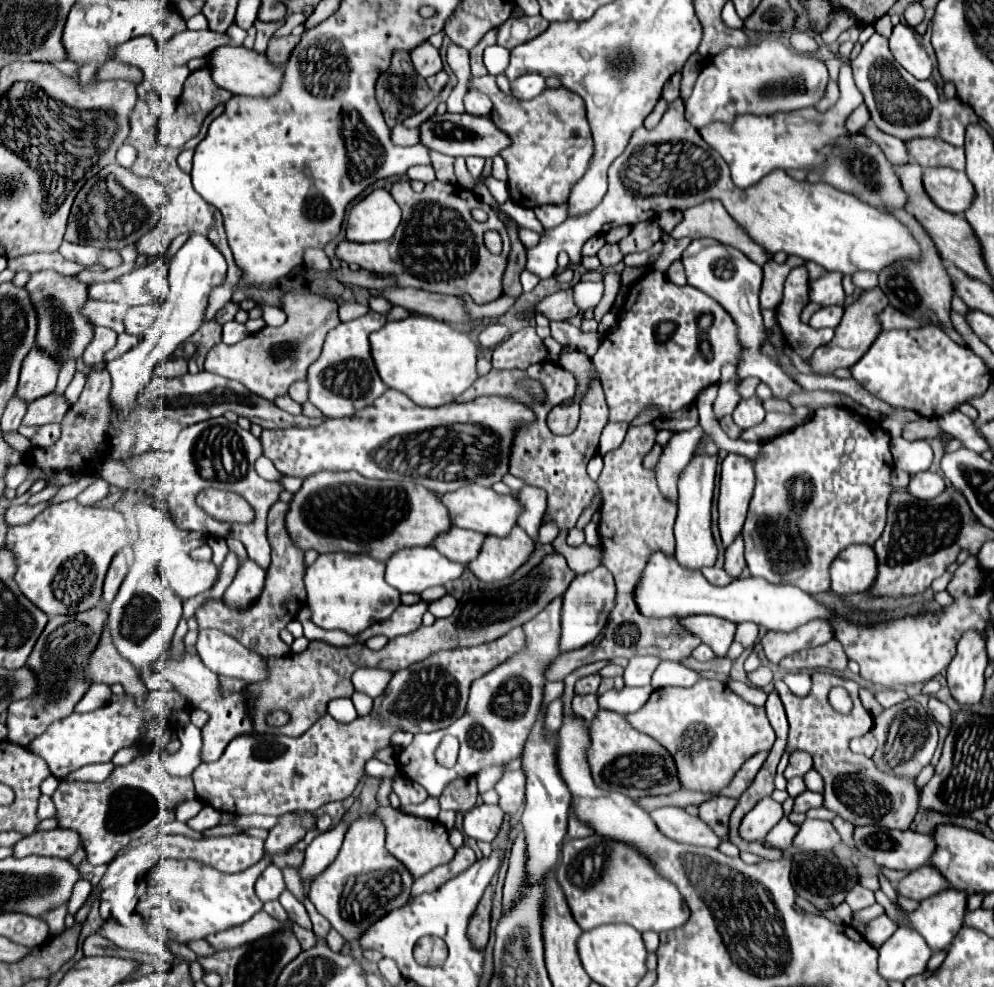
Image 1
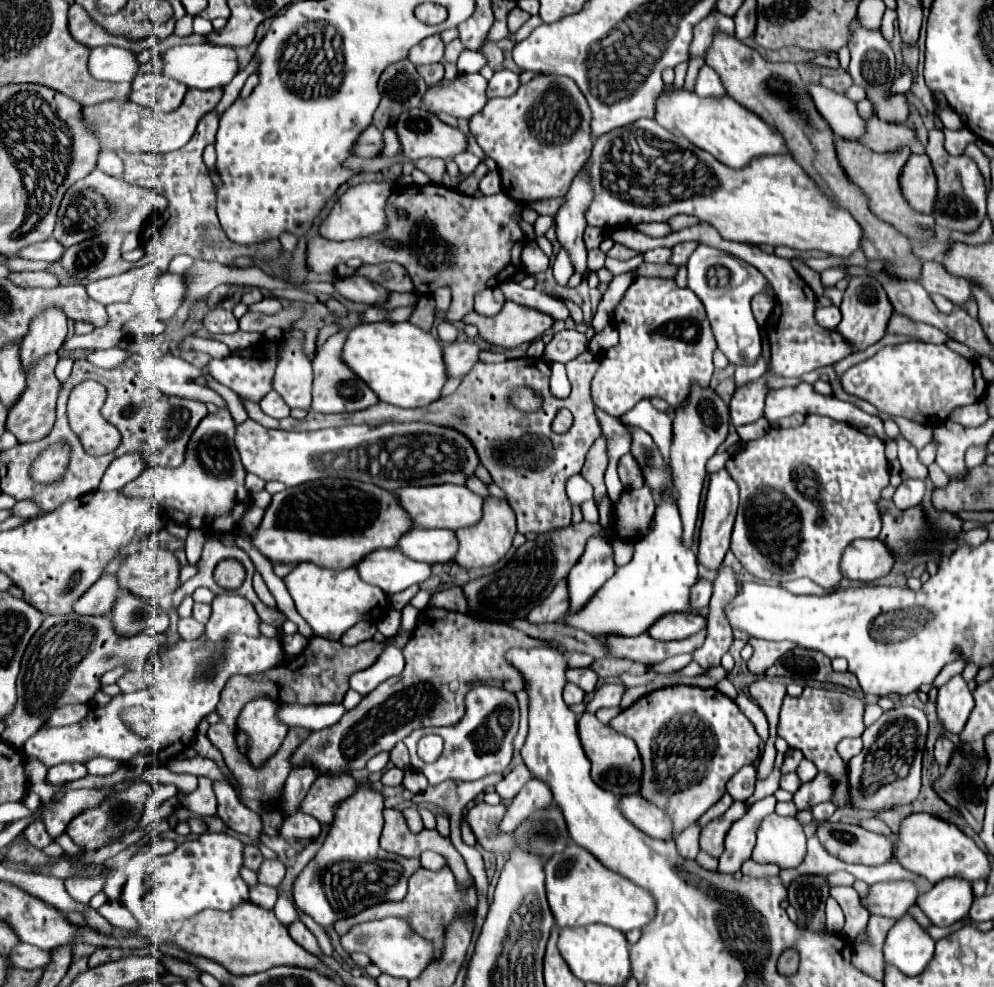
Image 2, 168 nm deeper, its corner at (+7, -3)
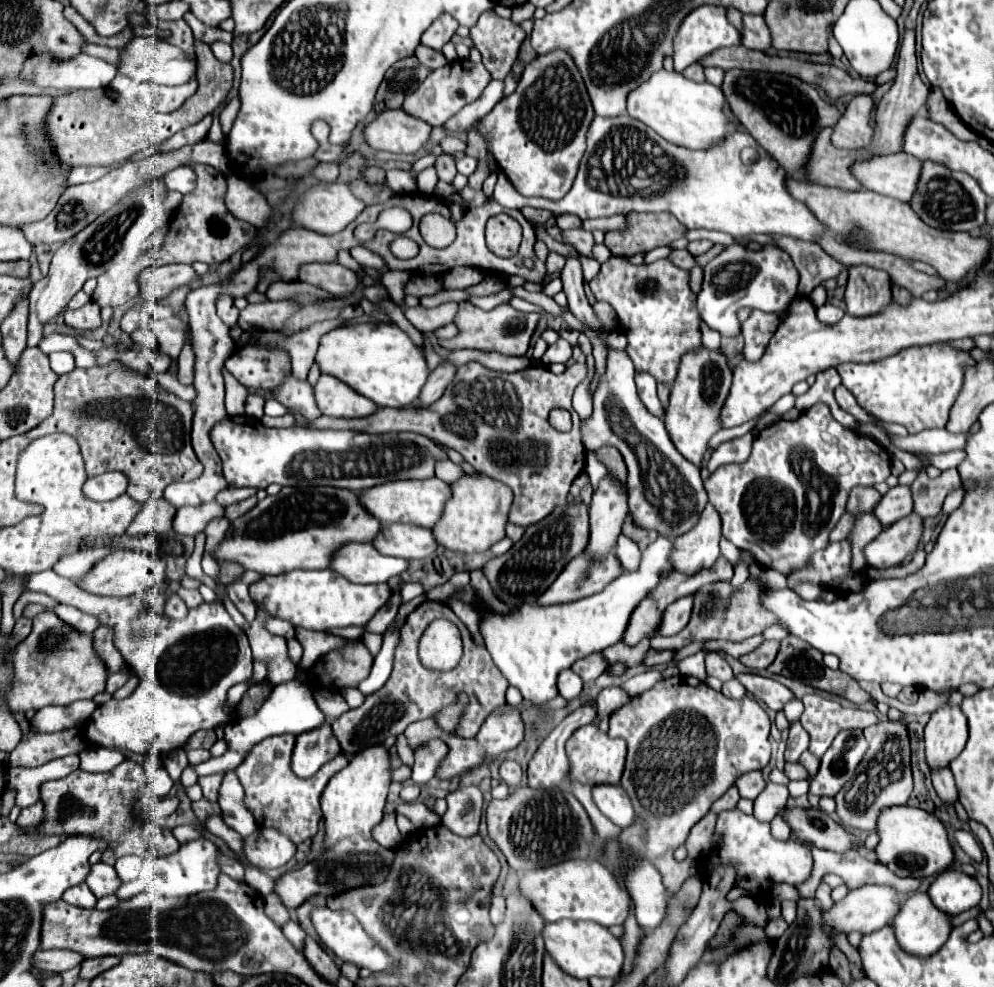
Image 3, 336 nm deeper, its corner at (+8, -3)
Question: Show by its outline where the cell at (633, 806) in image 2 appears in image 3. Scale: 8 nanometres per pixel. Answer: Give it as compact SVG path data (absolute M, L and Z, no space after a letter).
M621 785L593 787L593 803L605 817L609 817L621 829L633 823L633 817L635 817L633 805Z

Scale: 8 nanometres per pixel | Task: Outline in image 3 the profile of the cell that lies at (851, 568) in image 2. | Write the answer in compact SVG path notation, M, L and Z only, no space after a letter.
M911 513L891 527L865 547L865 559L871 567L893 567L903 563L909 553L915 553L919 539L923 535L923 519Z

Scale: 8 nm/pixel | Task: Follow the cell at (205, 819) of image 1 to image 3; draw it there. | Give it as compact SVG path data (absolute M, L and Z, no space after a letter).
M181 825L181 827L175 827L173 829L173 835L177 837L179 843L189 843L189 841L195 841L195 839L201 839L201 831L195 829L195 827L189 827L189 825Z

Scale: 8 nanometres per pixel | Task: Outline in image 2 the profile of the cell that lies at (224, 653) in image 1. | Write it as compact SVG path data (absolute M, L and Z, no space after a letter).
M180 619L178 621L178 633L180 633L180 637L184 639L184 641L196 641L196 639L200 639L202 637L202 633L204 633L204 625L202 623L198 623L196 619Z

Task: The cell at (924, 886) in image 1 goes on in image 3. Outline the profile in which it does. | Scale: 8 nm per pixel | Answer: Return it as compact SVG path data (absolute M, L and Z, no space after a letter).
M865 885L859 889L849 891L841 901L833 903L831 909L823 911L823 927L825 931L829 931L829 939L833 939L835 933L851 933L851 931L859 931L861 935L873 933L881 927L885 927L887 923L893 921L893 917L899 911L899 903L897 903L897 893L891 887L883 887L883 885Z

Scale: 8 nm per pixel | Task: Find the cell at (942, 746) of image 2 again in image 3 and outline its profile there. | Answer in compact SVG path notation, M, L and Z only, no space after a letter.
M941 769L941 771L933 771L933 787L937 791L937 795L943 799L943 803L955 805L957 803L957 787L953 781L953 775L949 769Z

